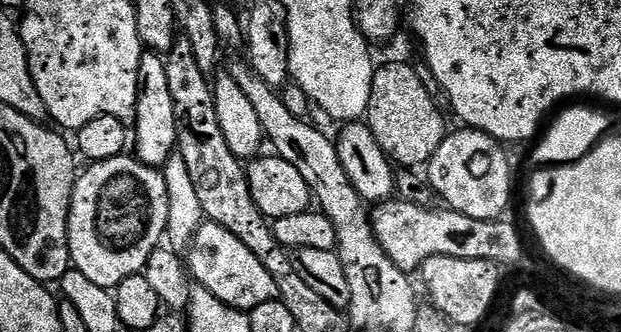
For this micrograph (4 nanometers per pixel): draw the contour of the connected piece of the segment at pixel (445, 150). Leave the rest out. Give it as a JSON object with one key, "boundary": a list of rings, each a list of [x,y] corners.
{"boundary":[[[461,127],[458,133],[450,132],[443,139],[439,151],[429,160],[427,166],[428,184],[432,185],[438,198],[448,208],[459,211],[463,215],[471,215],[471,219],[487,219],[496,221],[506,216],[505,208],[509,205],[509,192],[513,189],[513,177],[509,174],[509,157],[504,153],[502,142],[496,141],[478,129]]]}

